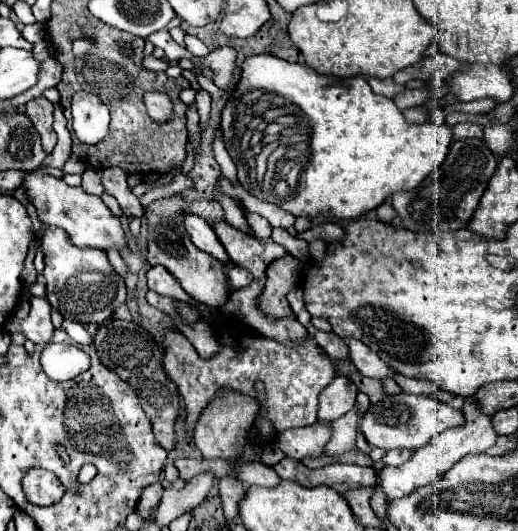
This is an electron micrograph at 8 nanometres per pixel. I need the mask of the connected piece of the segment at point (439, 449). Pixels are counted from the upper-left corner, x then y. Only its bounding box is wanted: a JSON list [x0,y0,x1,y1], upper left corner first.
[379,400,497,500]

